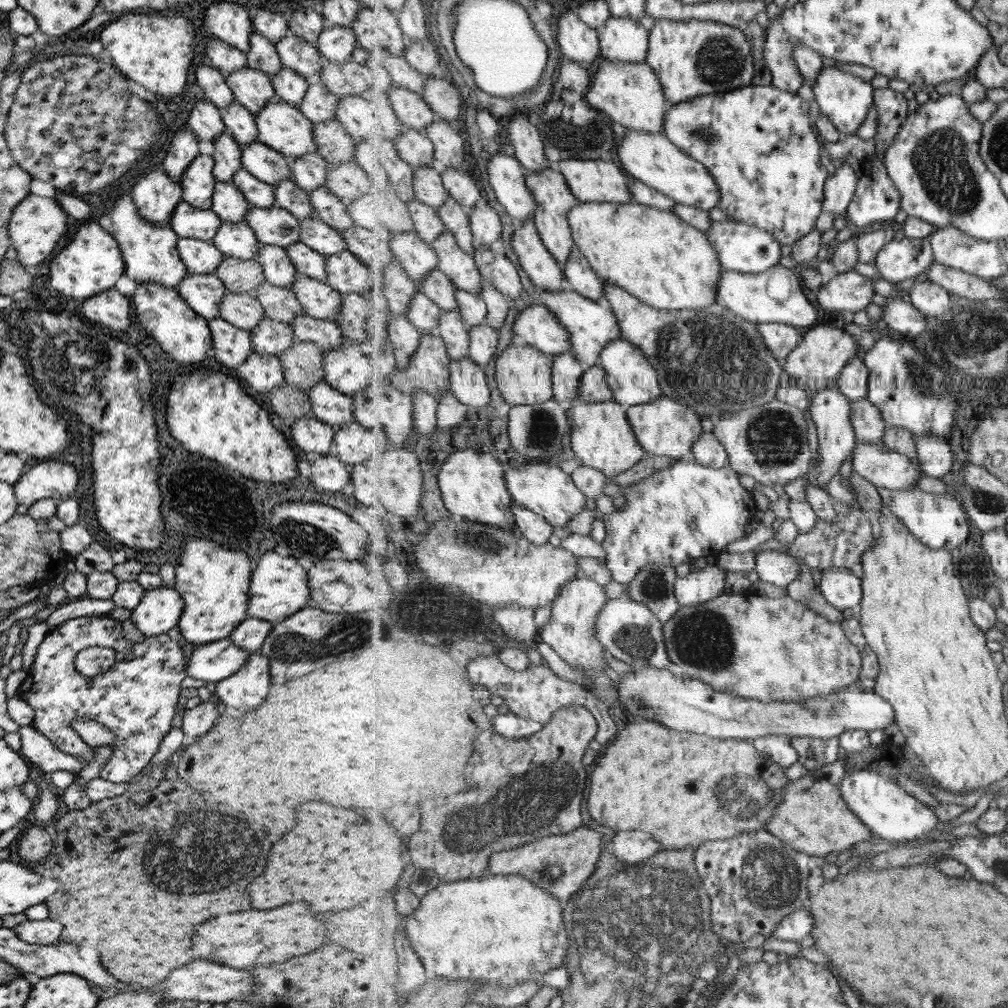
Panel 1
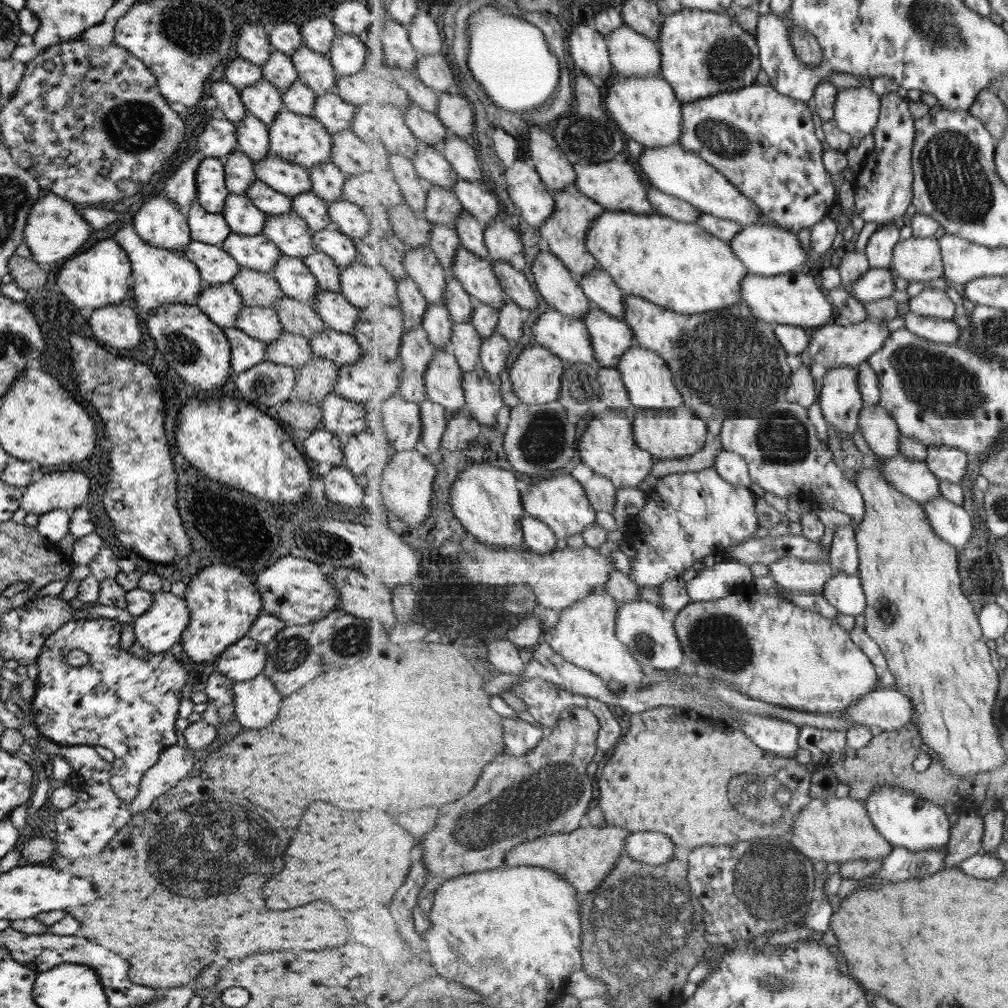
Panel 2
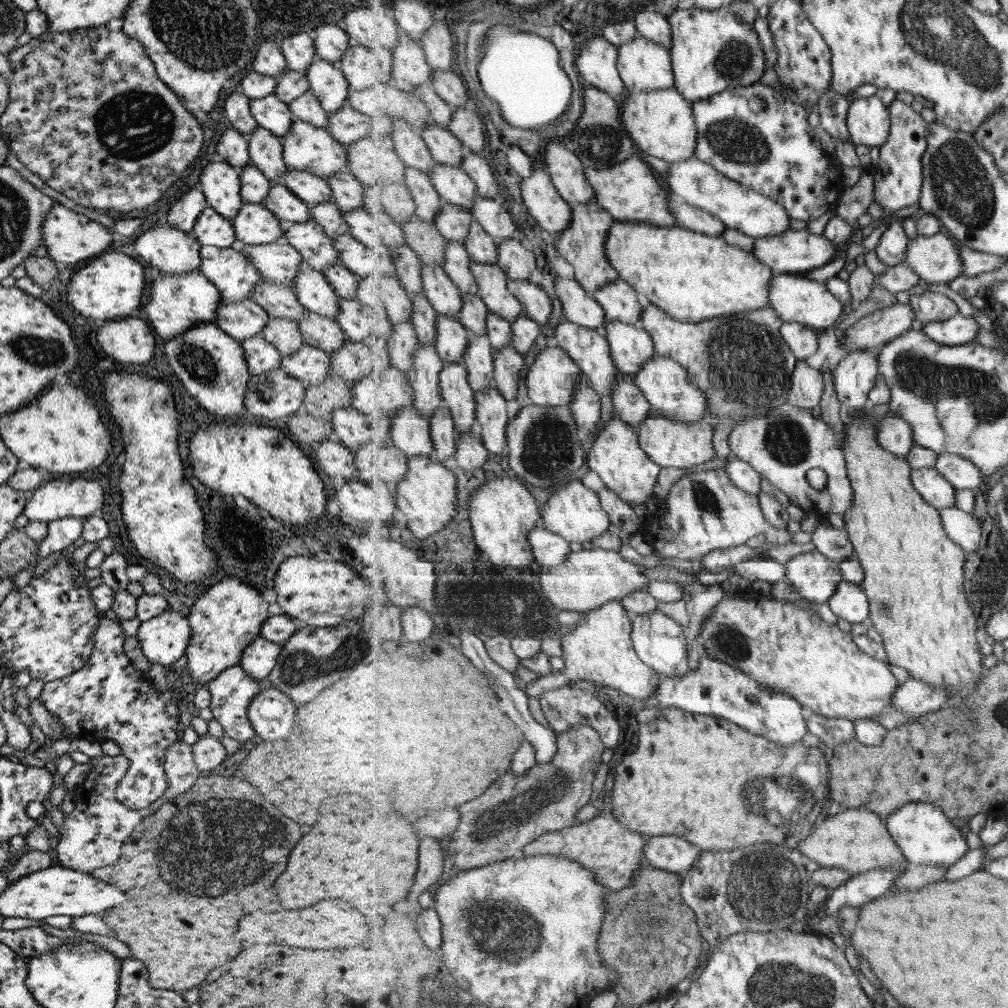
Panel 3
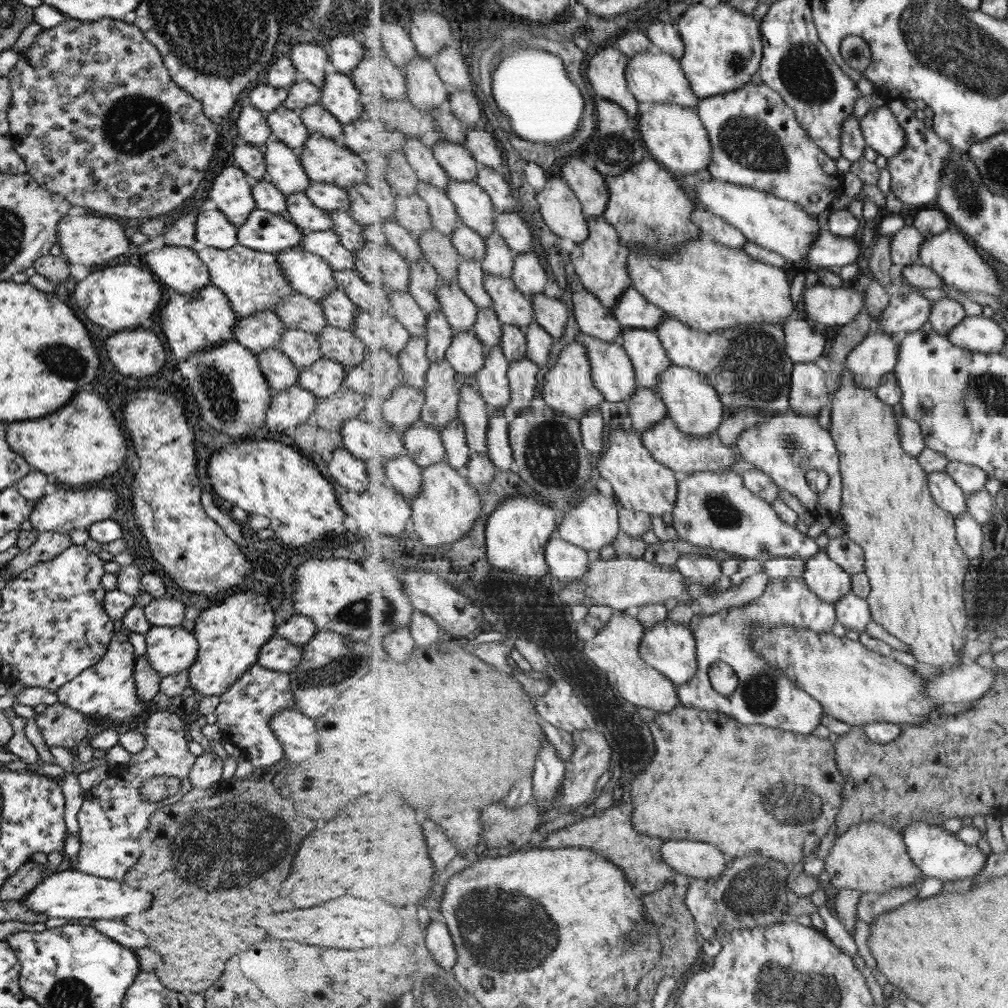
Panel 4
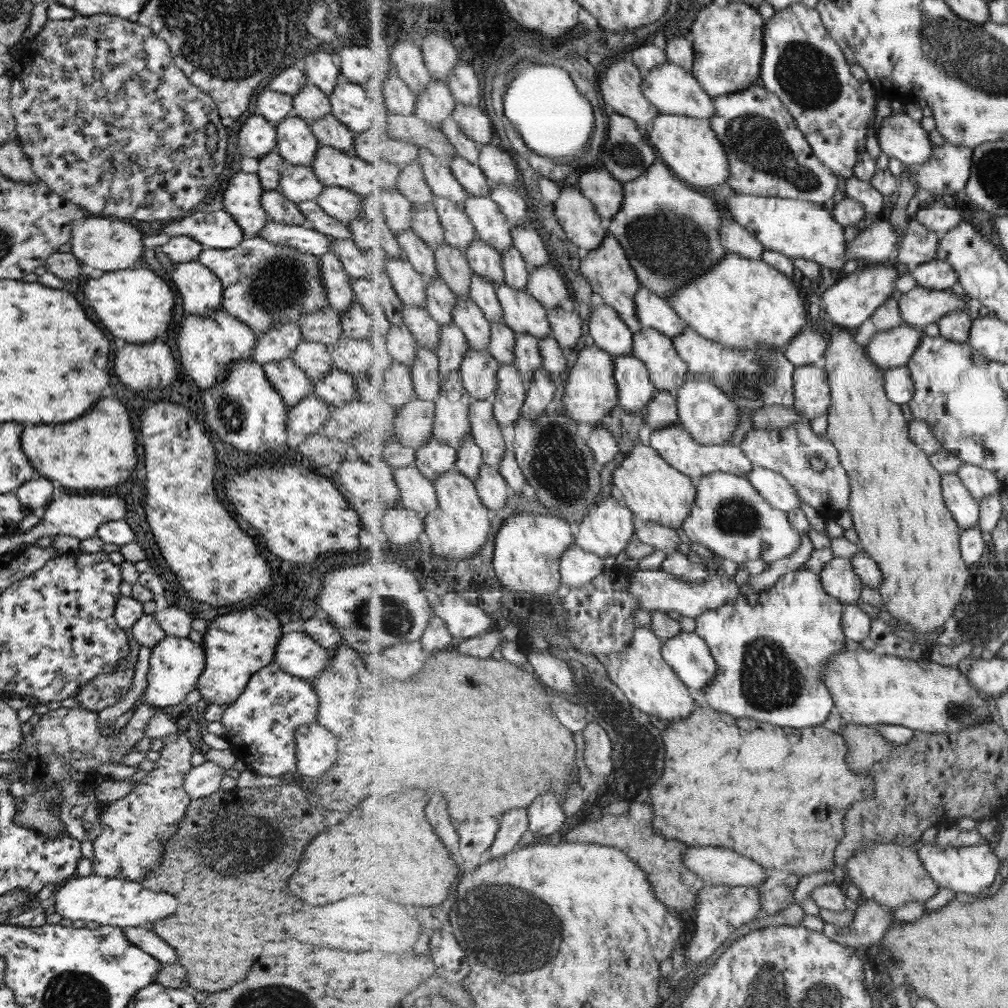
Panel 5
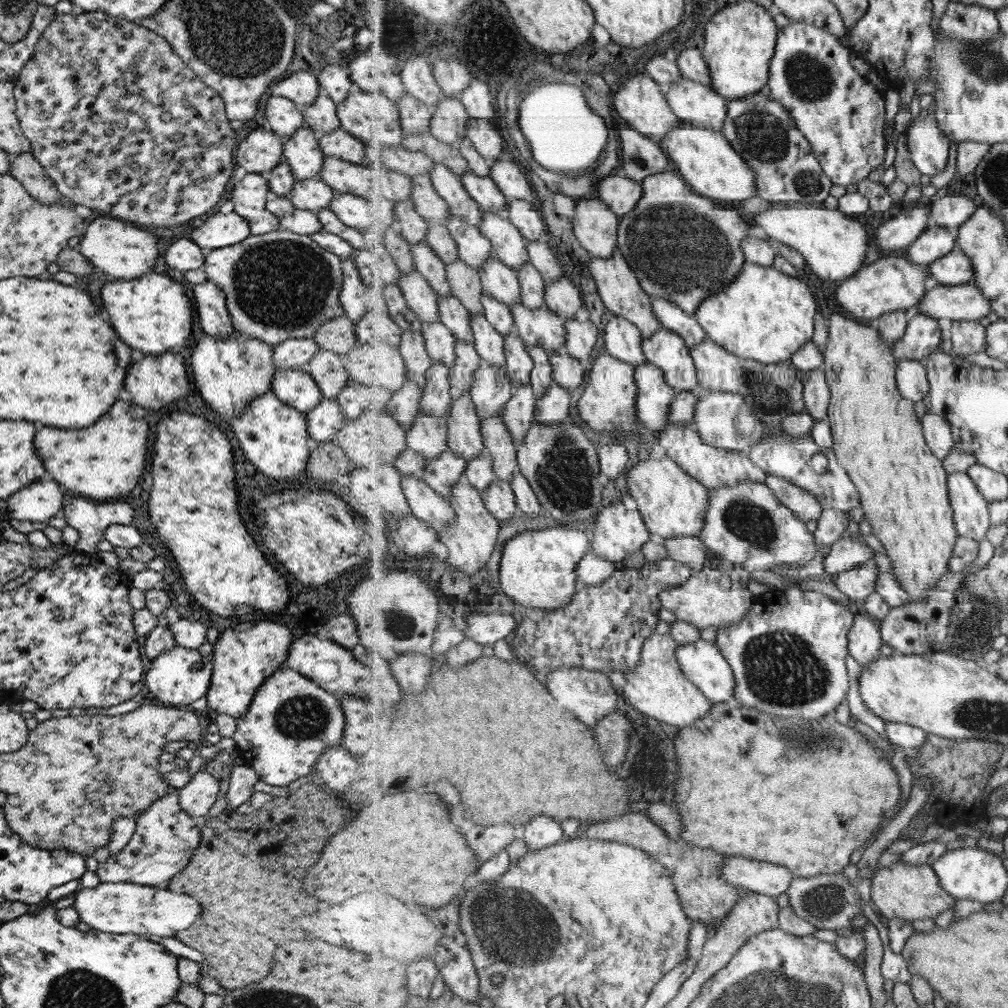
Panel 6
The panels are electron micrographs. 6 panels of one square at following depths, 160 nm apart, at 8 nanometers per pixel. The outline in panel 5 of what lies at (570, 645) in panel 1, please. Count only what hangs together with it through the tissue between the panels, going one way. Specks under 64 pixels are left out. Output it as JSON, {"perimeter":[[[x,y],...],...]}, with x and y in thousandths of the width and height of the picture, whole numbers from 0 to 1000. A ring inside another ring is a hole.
{"perimeter":[[[646,622],[630,624],[629,636],[617,647],[602,649],[599,662],[603,673],[618,687],[622,695],[643,710],[651,710],[661,717],[685,711],[693,700],[685,684],[658,653],[658,634]]]}

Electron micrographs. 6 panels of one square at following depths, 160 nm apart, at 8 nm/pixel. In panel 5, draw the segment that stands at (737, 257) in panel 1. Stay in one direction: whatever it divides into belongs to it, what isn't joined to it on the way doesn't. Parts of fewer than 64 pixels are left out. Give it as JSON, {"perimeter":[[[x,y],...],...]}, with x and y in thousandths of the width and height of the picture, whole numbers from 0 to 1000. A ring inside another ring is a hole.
{"perimeter":[[[880,216],[866,221],[854,231],[843,233],[839,240],[839,258],[849,258],[854,263],[885,259],[892,249],[892,234]]]}

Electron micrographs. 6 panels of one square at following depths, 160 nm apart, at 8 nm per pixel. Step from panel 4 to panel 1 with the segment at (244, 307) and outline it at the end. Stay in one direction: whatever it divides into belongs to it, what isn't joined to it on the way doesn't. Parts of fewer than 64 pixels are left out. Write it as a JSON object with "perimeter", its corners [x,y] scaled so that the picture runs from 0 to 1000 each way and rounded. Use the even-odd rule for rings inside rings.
{"perimeter":[[[177,236],[175,247],[187,273],[212,272],[221,254],[208,240],[192,236]]]}

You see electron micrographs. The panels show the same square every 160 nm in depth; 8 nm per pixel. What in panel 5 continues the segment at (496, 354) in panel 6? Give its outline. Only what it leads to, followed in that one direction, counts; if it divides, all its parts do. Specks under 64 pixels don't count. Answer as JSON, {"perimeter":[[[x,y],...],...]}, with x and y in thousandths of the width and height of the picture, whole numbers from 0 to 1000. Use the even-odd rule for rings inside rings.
{"perimeter":[[[453,296],[453,306],[449,310],[451,322],[459,327],[469,347],[486,347],[487,319],[468,296]]]}

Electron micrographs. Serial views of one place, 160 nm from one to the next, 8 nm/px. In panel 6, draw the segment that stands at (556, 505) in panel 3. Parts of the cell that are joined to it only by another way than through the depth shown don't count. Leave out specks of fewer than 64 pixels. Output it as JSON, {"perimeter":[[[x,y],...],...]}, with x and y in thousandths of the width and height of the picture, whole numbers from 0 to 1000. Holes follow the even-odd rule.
{"perimeter":[[[616,498],[597,504],[583,527],[586,529],[587,547],[608,559],[617,558],[628,548],[636,547],[642,537],[650,535],[635,507],[622,506]]]}

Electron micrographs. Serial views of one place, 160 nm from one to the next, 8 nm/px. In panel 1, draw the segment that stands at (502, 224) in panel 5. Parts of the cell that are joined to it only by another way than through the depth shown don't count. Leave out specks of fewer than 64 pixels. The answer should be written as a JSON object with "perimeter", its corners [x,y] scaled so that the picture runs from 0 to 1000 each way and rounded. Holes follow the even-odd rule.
{"perimeter":[[[408,128],[393,137],[393,148],[400,159],[403,159],[410,167],[435,166],[437,170],[440,166],[432,157],[431,141],[421,131]]]}

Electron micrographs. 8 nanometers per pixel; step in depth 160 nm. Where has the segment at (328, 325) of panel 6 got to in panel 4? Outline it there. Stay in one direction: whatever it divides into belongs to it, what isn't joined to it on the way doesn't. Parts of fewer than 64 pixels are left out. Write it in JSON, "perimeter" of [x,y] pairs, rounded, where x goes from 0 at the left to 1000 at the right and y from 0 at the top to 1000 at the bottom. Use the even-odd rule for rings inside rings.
{"perimeter":[[[287,292],[273,304],[271,309],[283,325],[290,325],[309,330],[312,334],[323,324],[322,313],[318,304],[303,293]]]}

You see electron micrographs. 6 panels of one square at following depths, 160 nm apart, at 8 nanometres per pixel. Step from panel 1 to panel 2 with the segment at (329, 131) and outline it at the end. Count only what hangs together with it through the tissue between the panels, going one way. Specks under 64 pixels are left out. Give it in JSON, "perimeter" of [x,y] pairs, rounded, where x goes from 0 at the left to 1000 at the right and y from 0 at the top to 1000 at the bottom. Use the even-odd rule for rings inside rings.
{"perimeter":[[[347,128],[327,133],[326,160],[342,174],[360,173],[370,169],[386,169],[387,152],[381,144],[370,144],[356,139]]]}

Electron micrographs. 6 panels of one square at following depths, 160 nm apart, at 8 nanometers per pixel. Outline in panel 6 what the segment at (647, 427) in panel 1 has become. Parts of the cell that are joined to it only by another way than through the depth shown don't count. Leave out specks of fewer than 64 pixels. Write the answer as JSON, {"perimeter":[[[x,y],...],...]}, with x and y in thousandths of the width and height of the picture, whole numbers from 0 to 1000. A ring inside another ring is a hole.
{"perimeter":[[[664,420],[660,427],[654,429],[651,438],[661,445],[662,452],[673,458],[678,466],[681,466],[703,485],[731,482],[735,477],[741,476],[758,479],[762,473],[760,467],[746,457],[741,447],[721,446],[705,442],[703,439],[697,438],[696,432],[686,421]]]}

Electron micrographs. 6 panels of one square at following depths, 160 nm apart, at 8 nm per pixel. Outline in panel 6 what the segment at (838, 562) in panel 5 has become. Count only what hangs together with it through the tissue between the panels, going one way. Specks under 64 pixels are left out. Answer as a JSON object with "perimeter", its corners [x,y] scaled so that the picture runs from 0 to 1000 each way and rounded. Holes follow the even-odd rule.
{"perimeter":[[[866,556],[856,558],[854,562],[828,570],[831,585],[845,596],[859,595],[870,585],[871,565]]]}

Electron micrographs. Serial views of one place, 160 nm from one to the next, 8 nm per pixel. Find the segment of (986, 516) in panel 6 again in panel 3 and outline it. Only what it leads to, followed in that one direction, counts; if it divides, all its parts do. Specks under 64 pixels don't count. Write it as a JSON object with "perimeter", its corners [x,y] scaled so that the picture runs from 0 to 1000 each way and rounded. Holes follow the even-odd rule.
{"perimeter":[[[929,463],[905,466],[907,483],[924,502],[940,505],[948,502],[949,485]]]}

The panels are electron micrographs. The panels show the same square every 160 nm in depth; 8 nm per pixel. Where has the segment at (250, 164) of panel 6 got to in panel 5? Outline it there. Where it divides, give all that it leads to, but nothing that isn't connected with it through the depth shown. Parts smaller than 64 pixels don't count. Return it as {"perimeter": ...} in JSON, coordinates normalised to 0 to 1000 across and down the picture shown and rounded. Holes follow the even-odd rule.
{"perimeter":[[[257,113],[246,115],[235,132],[236,149],[254,159],[272,149],[274,129],[271,122]]]}

